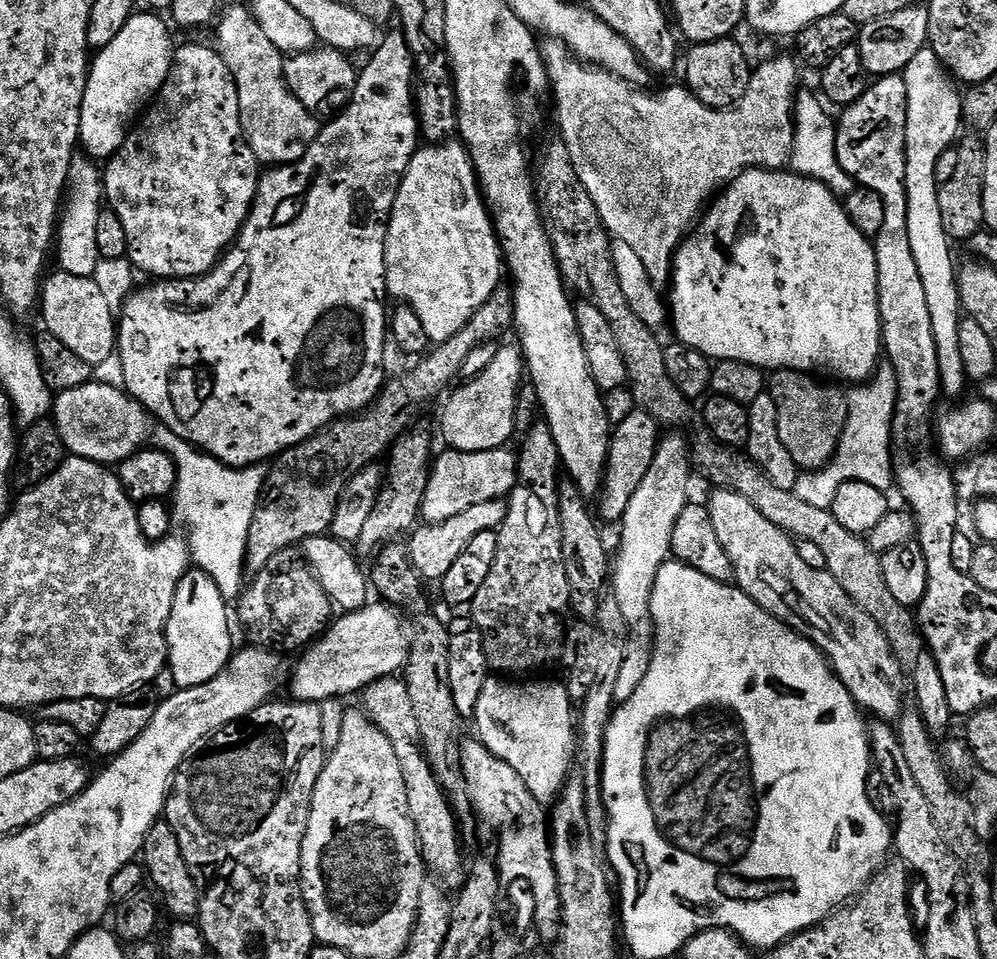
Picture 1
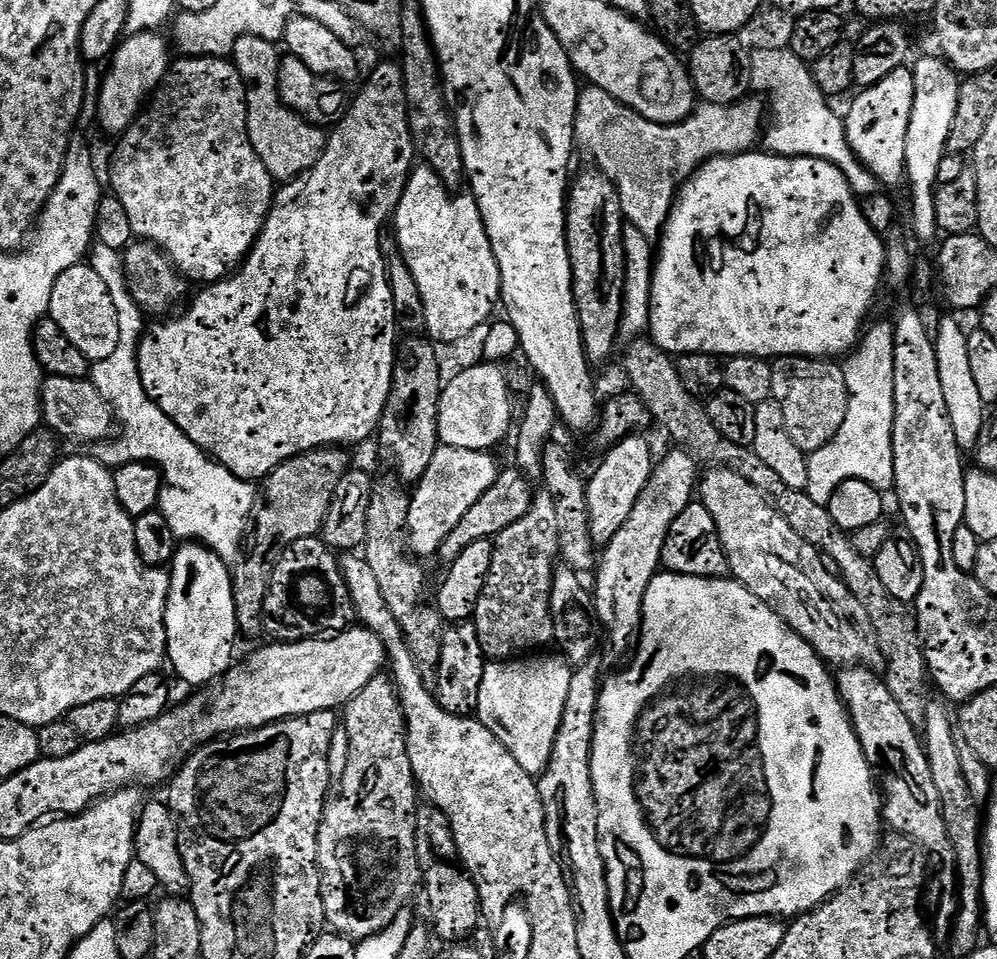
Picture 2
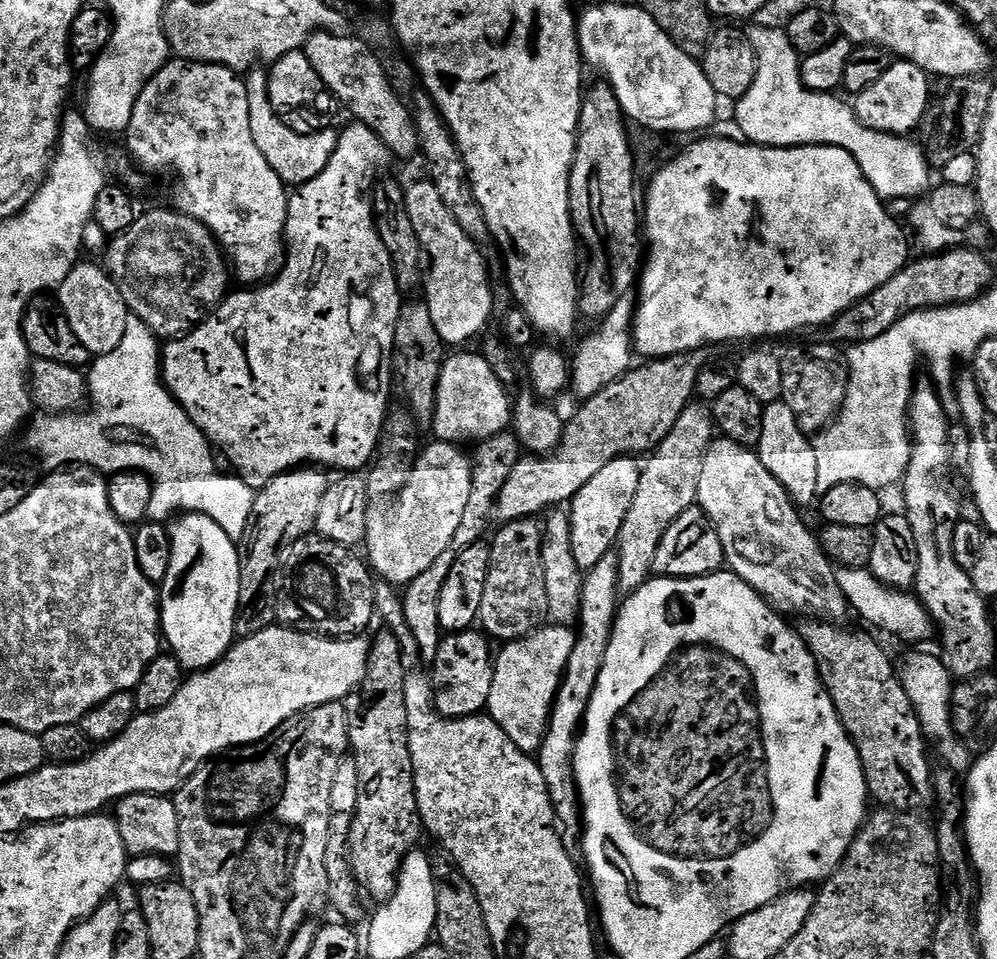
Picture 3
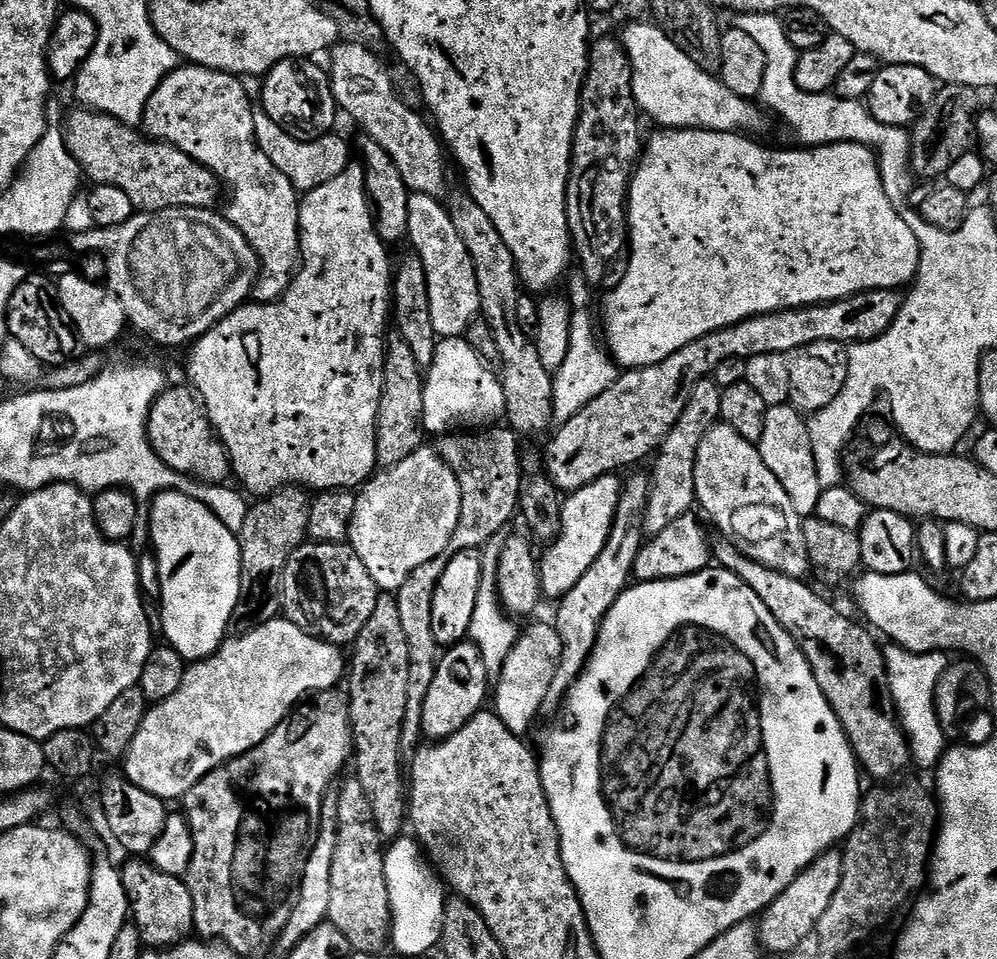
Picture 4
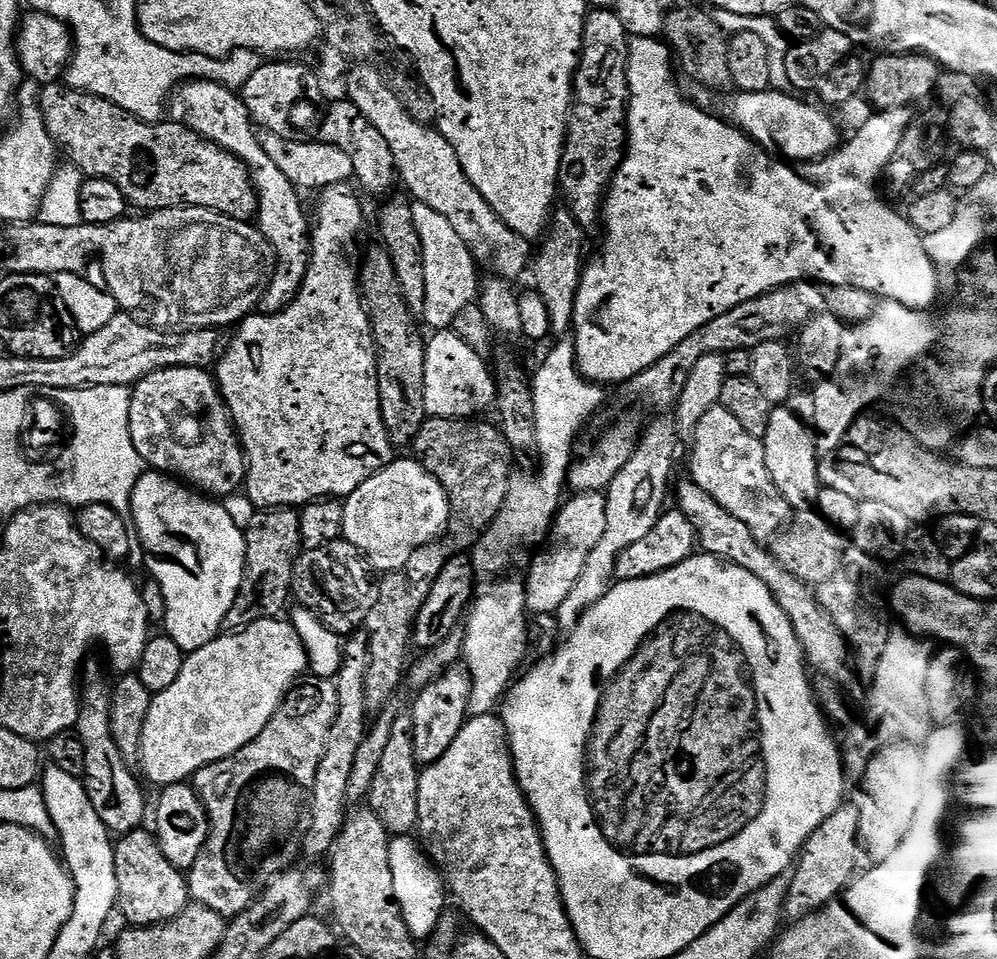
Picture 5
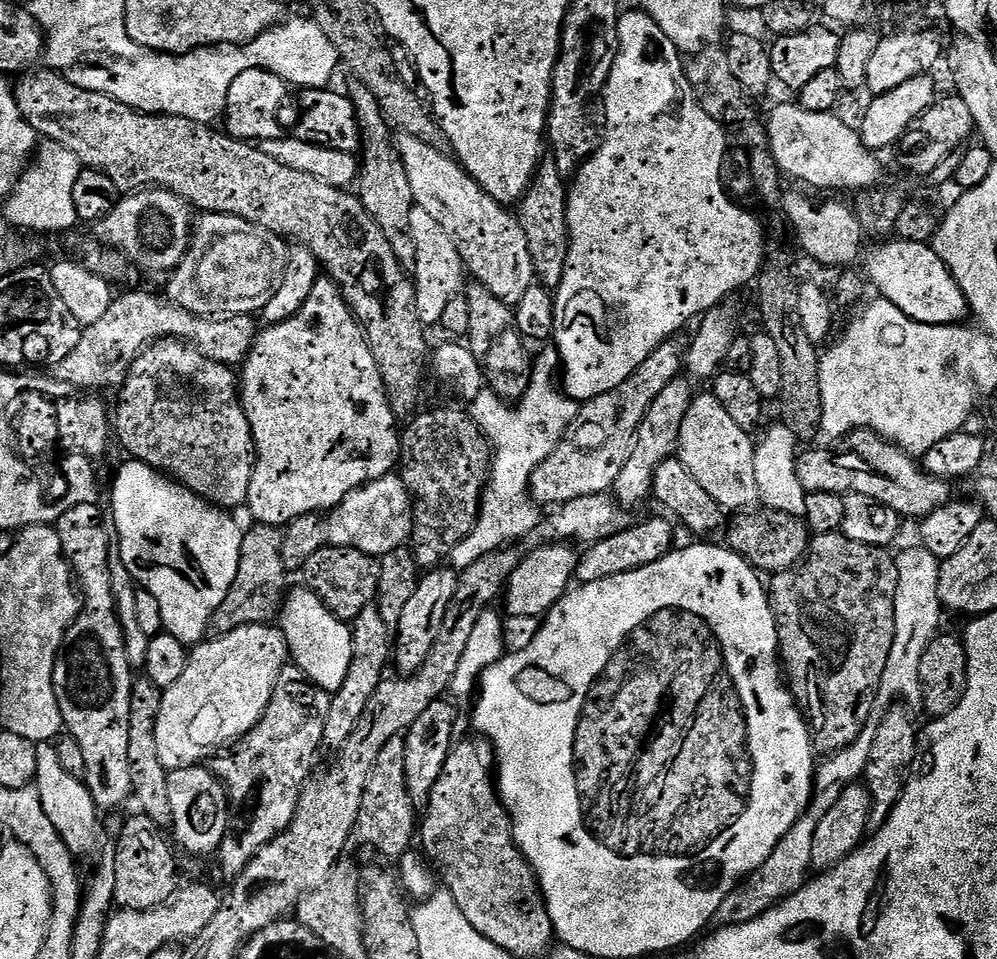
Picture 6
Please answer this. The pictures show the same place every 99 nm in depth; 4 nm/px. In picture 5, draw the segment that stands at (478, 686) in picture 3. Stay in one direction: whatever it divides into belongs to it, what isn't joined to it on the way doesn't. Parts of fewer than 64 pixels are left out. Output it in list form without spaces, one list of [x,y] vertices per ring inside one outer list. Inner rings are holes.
[[[464,666],[447,668],[430,686],[421,689],[415,696],[410,715],[414,730],[414,754],[416,763],[427,766],[438,762],[446,750],[450,750],[450,742],[458,738],[462,726],[469,720],[467,702],[471,694],[471,674]]]

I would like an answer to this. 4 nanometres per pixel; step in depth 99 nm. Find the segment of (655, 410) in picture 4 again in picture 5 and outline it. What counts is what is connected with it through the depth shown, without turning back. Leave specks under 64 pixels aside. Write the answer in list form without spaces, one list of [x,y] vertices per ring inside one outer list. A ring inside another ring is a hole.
[[[815,282],[787,284],[785,288],[776,288],[758,298],[750,298],[750,302],[734,306],[734,310],[726,310],[726,314],[718,314],[718,318],[714,318],[714,322],[706,322],[706,326],[698,326],[698,330],[694,330],[690,338],[682,338],[682,342],[678,342],[678,346],[674,346],[670,354],[663,356],[646,371],[637,374],[633,380],[627,381],[626,389],[628,388],[634,399],[641,400],[648,408],[656,408],[659,404],[675,405],[682,394],[683,386],[686,385],[686,378],[690,376],[690,370],[700,358],[787,341],[788,335],[791,337],[816,316],[833,316],[845,326],[858,324],[870,318],[877,303],[877,296],[854,286]]]

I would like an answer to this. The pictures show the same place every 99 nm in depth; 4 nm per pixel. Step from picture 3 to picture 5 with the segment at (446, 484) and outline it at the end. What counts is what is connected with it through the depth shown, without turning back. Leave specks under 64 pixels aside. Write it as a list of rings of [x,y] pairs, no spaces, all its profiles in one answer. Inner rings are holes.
[[[415,458],[393,459],[343,501],[344,535],[377,573],[404,570],[410,554],[445,531],[450,506],[439,482]]]

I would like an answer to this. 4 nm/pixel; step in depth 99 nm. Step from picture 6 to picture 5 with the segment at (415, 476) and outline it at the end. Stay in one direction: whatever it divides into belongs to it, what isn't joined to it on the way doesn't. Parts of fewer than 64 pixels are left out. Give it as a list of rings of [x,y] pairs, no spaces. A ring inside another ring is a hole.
[[[427,417],[415,436],[412,450],[415,459],[436,479],[447,494],[450,514],[442,535],[410,554],[404,569],[408,597],[414,604],[423,601],[446,562],[473,549],[484,531],[504,506],[512,470],[508,462],[510,449],[497,425],[469,418],[466,420]]]

